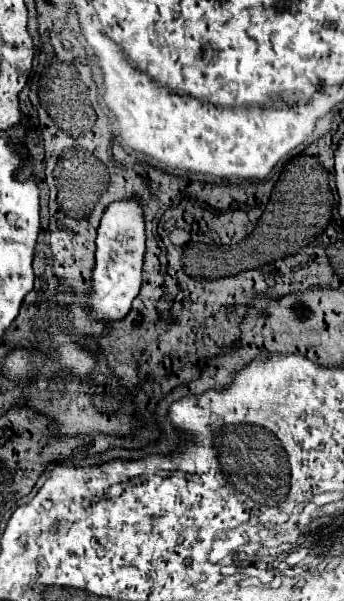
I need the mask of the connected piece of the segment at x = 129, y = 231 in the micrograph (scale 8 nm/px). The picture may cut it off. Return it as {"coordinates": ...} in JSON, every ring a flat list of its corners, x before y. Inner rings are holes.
{"coordinates":[[136,196,112,202,104,214,96,238,96,268,92,274,92,294,90,312,98,320,122,320,132,300,140,292,142,284,142,262,146,252,146,230,144,230,144,210]]}

